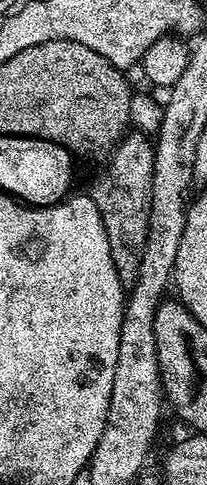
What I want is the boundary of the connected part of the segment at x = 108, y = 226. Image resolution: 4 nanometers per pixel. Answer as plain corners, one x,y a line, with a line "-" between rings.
130,131
121,137
121,143
113,149
107,163
104,165
106,168
102,170
101,177
94,182
93,189
91,189
93,201
103,218
103,226
107,230
107,238
111,246
111,262
115,262
115,270
121,279
121,286
126,290
137,285
139,264
143,262
147,230
149,229
149,219
151,218
152,176
156,160
154,141
150,137
148,140
141,132
132,132

